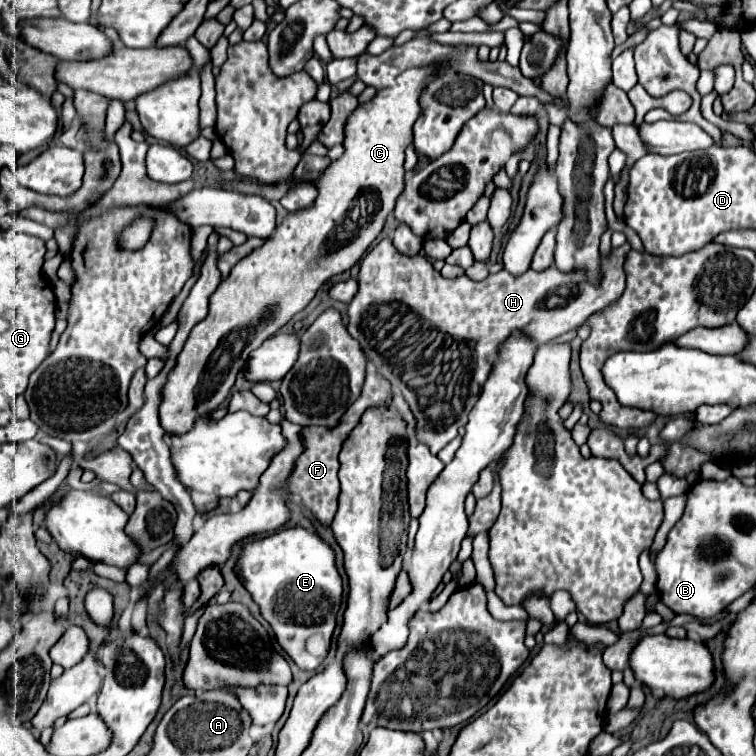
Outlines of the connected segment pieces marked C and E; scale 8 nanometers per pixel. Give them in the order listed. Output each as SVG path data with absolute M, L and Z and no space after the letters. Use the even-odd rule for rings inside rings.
M423 67L407 69L403 75L397 77L397 81L395 81L393 87L387 87L387 89L379 91L369 103L361 103L361 105L353 111L353 115L347 119L345 141L343 141L343 147L345 147L343 157L337 159L337 161L333 161L333 165L331 165L331 167L321 175L321 179L317 181L319 199L315 201L315 205L313 205L311 209L303 209L303 211L289 213L289 215L283 219L283 223L277 225L277 229L275 229L273 235L267 239L267 243L265 243L263 247L255 249L251 255L243 257L243 259L233 267L233 271L229 273L229 277L227 277L227 279L219 285L219 289L213 293L213 297L211 297L211 301L209 301L209 315L207 315L201 323L197 323L197 325L193 327L193 331L191 331L191 335L189 335L189 339L187 339L183 351L179 353L179 359L175 361L175 365L171 367L171 371L167 373L167 383L163 385L163 391L161 391L161 403L159 403L159 423L161 423L163 431L165 431L165 437L169 437L169 435L185 435L185 431L191 431L191 427L195 425L195 421L197 421L199 417L203 417L203 415L215 411L215 409L227 399L227 395L229 395L231 387L235 385L235 379L237 379L237 375L241 373L241 369L243 369L245 361L249 359L251 351L255 351L257 347L261 347L261 343L263 343L265 339L269 339L271 335L275 335L275 333L277 333L277 331L279 331L279 329L281 329L281 327L283 327L283 325L295 315L295 313L299 313L301 309L305 309L305 307L309 305L309 301L313 299L313 295L317 293L317 289L319 289L329 277L333 277L333 275L337 275L337 273L343 273L343 271L347 271L351 265L355 265L355 263L361 259L361 255L367 251L367 247L373 243L373 239L379 235L379 231L381 231L381 227L383 227L383 223L385 223L385 217L387 217L389 211L395 207L395 199L399 197L399 193L403 191L403 185L405 185L405 179L403 179L403 177L405 177L405 169L403 169L405 147L407 147L407 145L411 143L411 139L413 139L413 131L411 131L411 127L413 127L415 119L417 119L419 113L421 113L421 107L419 107L419 95L421 95L421 91L423 91L425 87L427 87L427 71L423 71ZM361 193L365 193L365 195L375 195L375 213L373 213L367 221L363 221L361 225L357 225L353 237L351 237L345 245L335 245L335 243L333 243L333 237L335 237L335 233L337 233L337 227L341 227L341 225L345 223L345 219L351 217L351 211L353 211L353 207L357 205L357 199L361 197Z
M303 527L283 529L247 543L237 571L285 653L299 669L315 671L329 653L343 597L343 579L335 565L333 547Z

